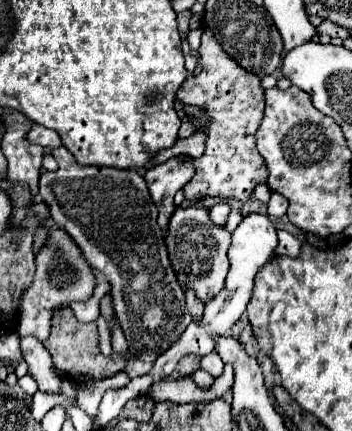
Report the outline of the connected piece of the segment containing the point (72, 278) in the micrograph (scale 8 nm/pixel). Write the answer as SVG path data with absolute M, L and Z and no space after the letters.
M51 227L47 245L37 253L37 273L33 283L21 297L21 315L19 315L19 329L21 337L39 337L45 341L51 331L51 317L53 309L59 305L69 305L71 301L87 301L95 289L95 273L83 259L83 253L75 245L75 241L61 229Z

